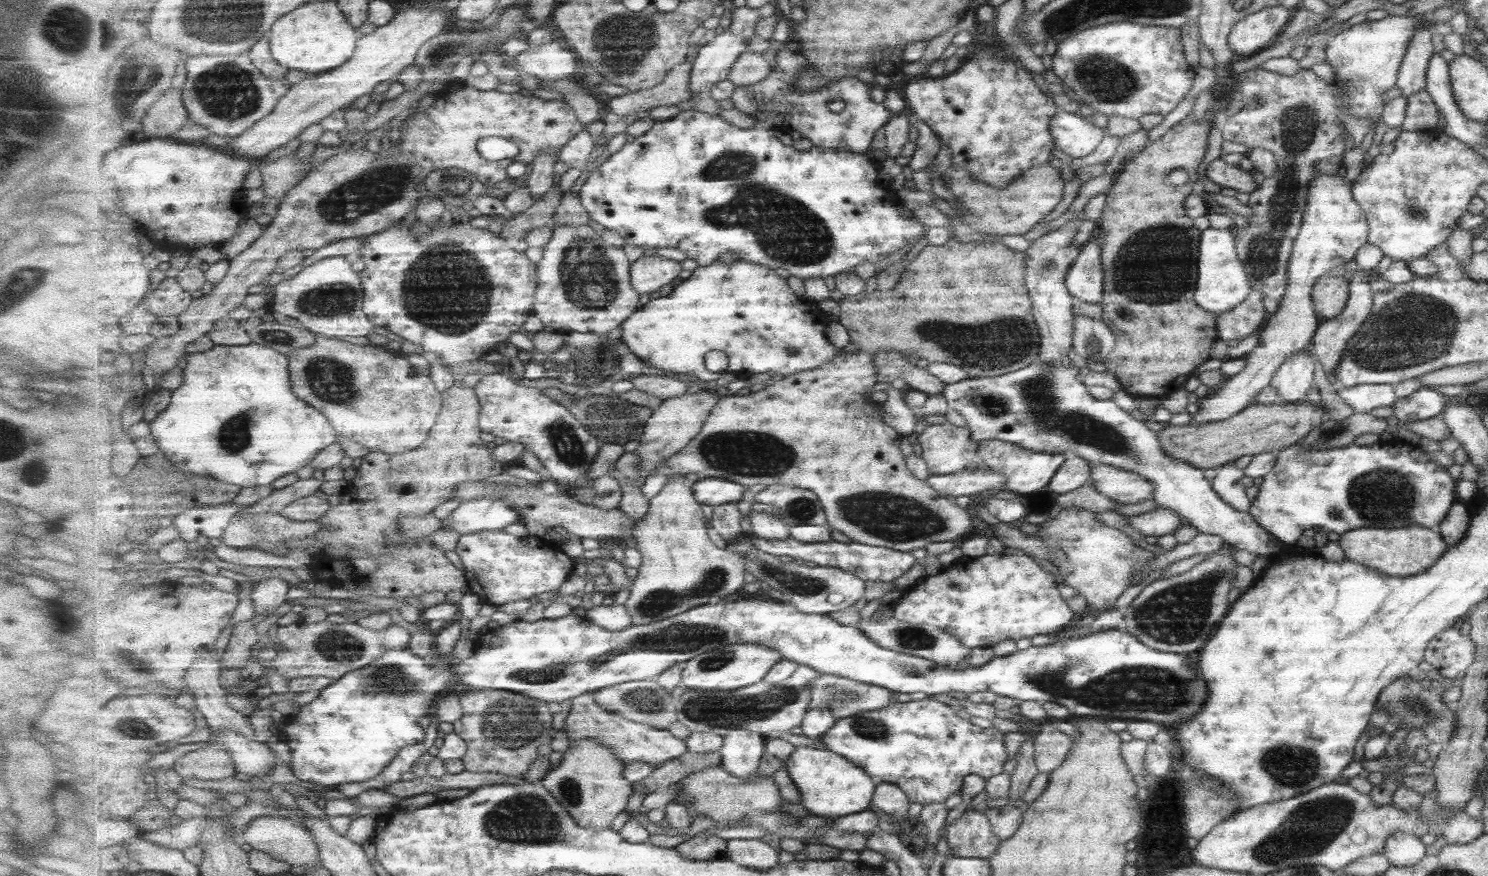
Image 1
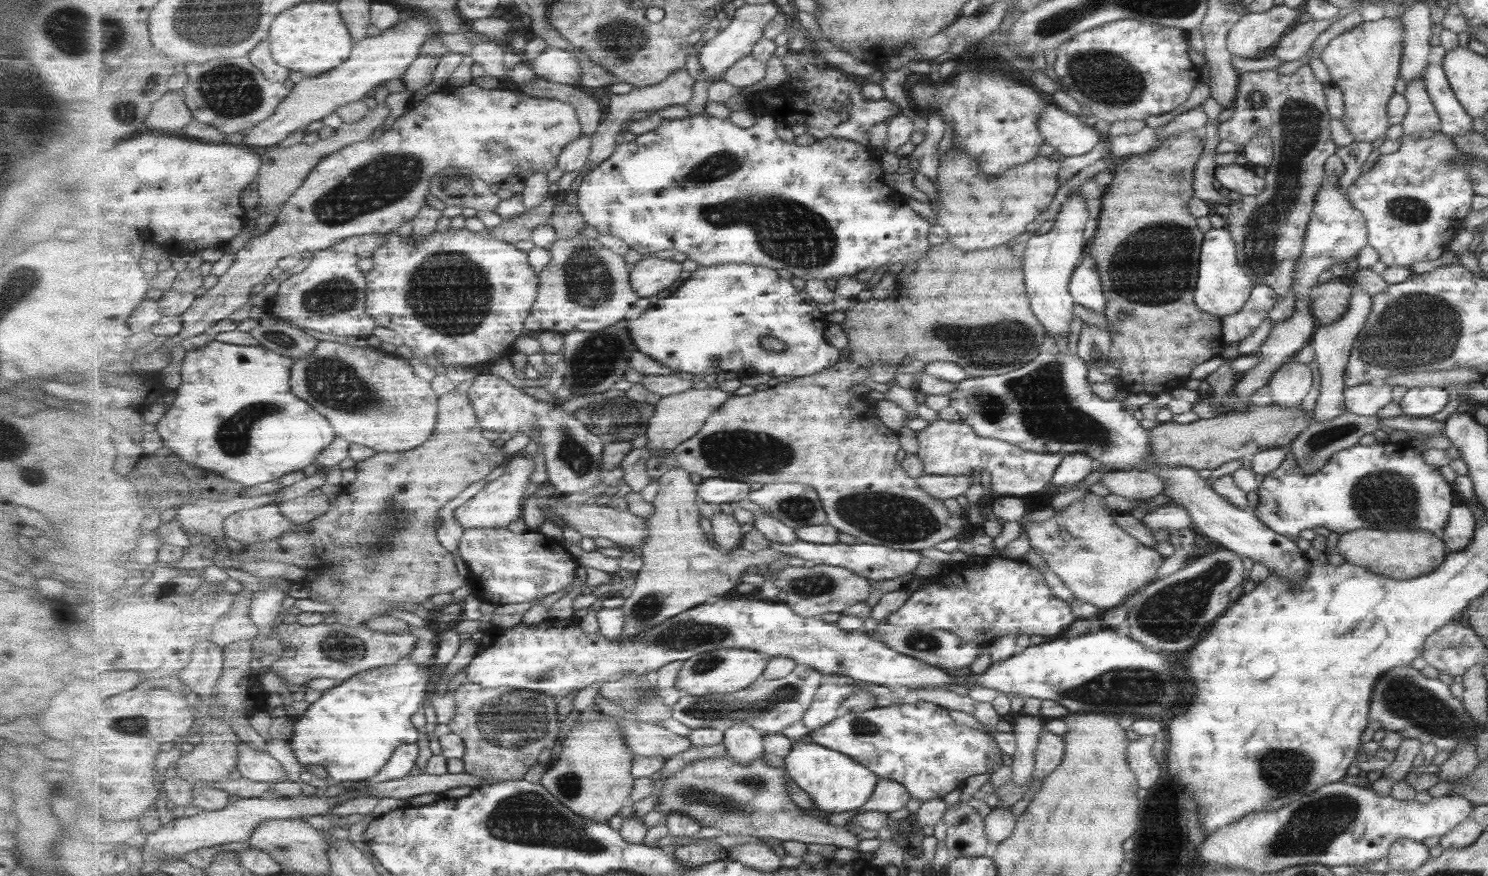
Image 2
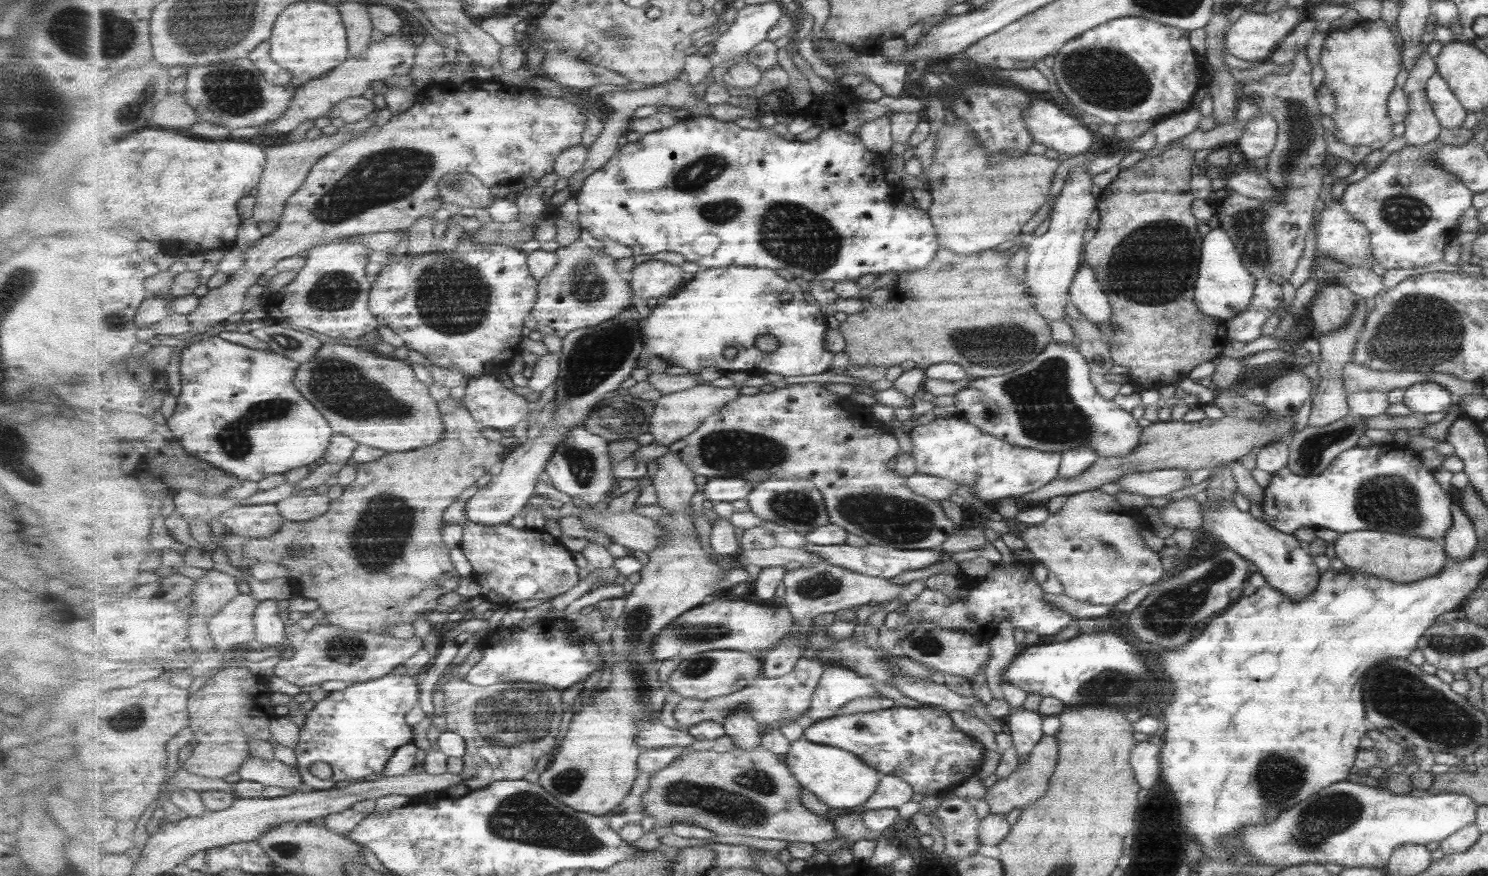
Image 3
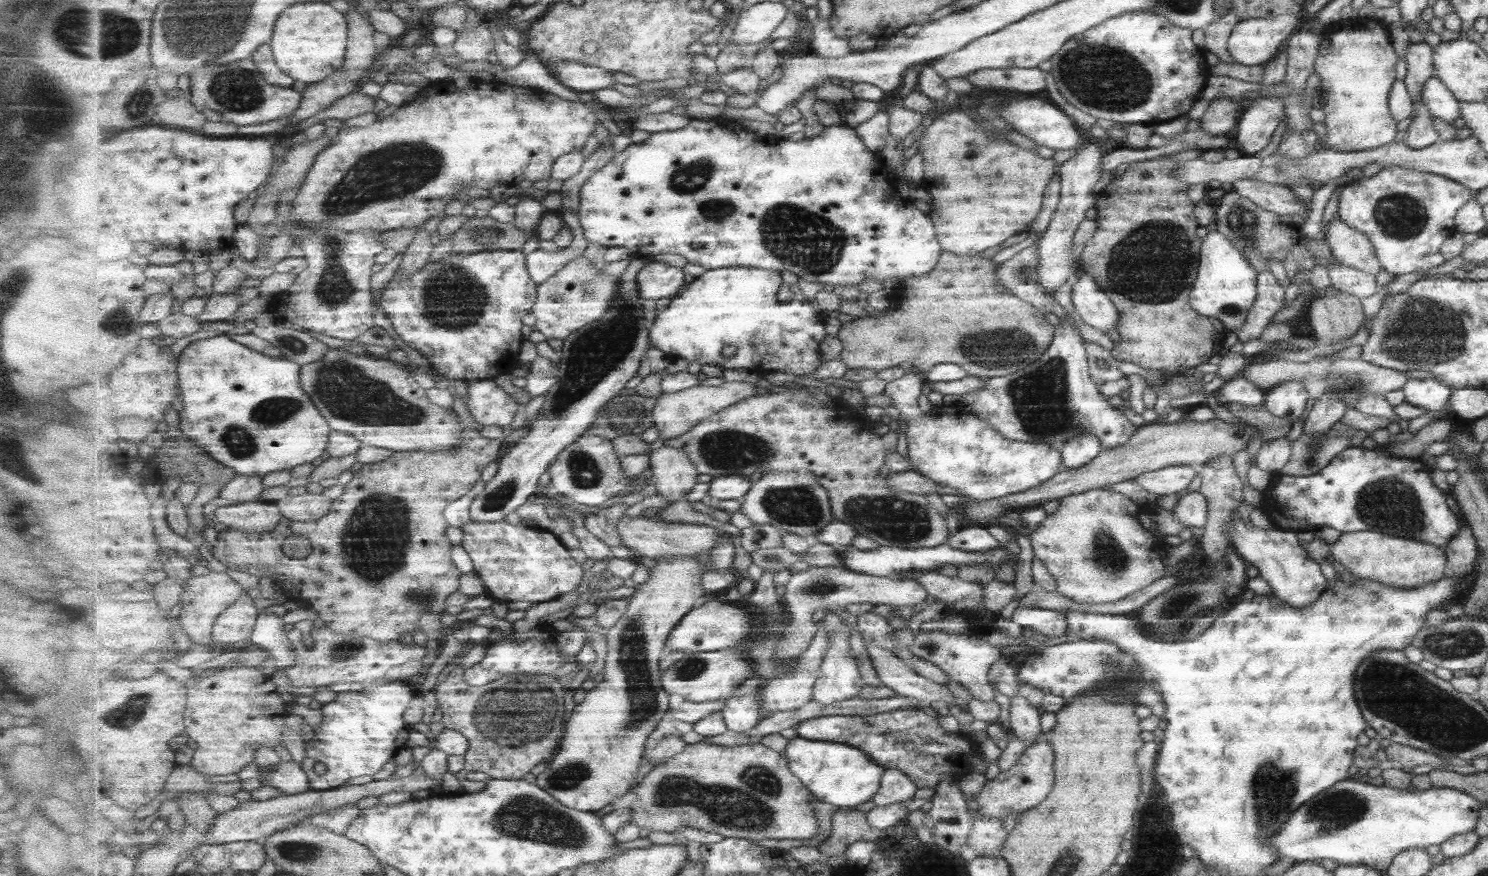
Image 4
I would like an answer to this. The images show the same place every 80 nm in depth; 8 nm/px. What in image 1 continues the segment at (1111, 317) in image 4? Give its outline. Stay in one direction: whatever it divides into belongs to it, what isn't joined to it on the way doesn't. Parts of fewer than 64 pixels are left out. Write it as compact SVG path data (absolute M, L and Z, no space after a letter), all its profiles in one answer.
M1095 230L1091 238L1078 247L1079 253L1069 265L1064 283L1073 300L1097 304L1102 297L1101 230Z

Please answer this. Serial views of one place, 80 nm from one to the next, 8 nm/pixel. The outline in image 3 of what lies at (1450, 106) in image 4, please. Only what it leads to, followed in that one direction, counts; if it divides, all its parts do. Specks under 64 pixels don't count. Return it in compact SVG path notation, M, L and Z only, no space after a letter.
M1434 72L1424 86L1427 102L1431 105L1441 129L1459 128L1466 110L1457 102L1447 83Z

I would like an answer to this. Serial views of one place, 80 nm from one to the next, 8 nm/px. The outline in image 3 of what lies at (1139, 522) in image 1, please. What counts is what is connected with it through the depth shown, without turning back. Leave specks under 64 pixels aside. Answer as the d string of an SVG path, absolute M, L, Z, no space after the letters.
M1182 497L1161 508L1161 520L1173 529L1195 530L1204 524L1202 506L1197 497Z

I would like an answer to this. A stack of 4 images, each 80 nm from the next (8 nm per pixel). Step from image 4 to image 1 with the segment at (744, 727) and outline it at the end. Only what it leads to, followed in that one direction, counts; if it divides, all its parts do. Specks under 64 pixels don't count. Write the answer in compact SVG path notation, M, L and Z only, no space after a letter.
M731 730L724 737L721 748L722 765L727 772L742 779L750 776L759 768L765 754L767 738L751 730Z

